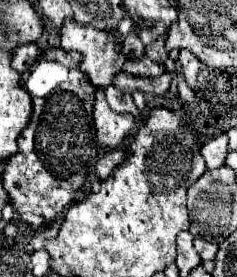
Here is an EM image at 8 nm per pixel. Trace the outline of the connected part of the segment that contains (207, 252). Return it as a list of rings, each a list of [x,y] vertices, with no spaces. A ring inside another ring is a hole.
[[[200,237],[194,239],[194,247],[196,247],[196,251],[198,251],[198,255],[200,255],[202,261],[214,259],[214,257],[216,257],[216,251],[218,251],[218,245],[216,245],[216,243],[204,241],[204,239],[200,239]]]

